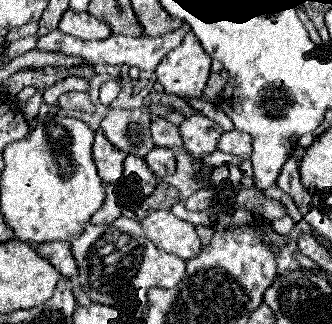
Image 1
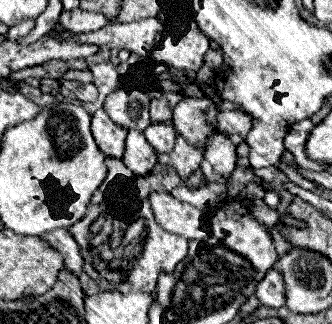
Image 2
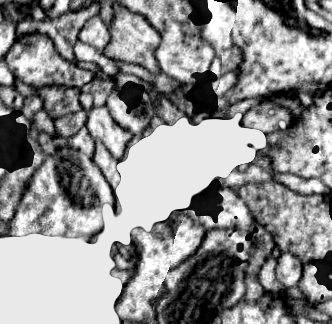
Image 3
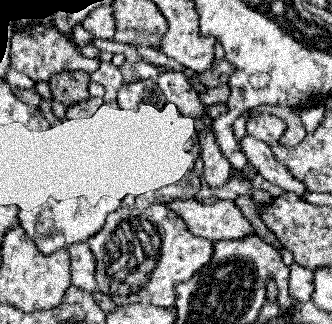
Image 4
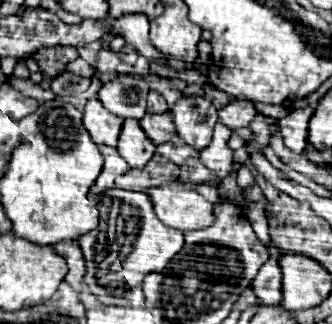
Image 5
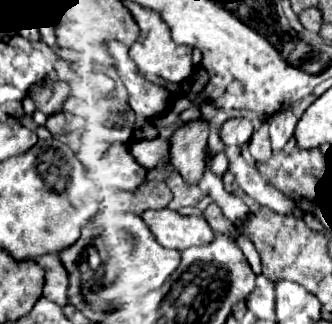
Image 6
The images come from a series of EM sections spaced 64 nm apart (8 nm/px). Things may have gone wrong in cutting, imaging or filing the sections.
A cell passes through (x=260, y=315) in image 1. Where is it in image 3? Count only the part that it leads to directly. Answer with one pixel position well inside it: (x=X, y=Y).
(x=288, y=269)

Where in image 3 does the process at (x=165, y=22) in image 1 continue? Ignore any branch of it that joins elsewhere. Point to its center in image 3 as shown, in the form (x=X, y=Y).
(x=133, y=41)

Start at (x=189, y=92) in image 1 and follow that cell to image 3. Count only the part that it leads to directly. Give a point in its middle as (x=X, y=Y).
(x=181, y=56)

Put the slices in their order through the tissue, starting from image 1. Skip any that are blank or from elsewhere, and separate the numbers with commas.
1, 2, 5, 6, 4, 3

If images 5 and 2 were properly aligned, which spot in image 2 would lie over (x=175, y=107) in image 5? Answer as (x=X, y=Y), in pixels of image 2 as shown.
(x=179, y=113)

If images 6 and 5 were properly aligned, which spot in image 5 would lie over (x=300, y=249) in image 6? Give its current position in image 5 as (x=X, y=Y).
(x=311, y=229)

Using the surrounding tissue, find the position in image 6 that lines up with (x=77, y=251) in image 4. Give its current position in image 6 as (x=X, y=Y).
(x=48, y=266)

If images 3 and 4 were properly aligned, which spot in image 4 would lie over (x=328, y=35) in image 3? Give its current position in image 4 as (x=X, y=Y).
(x=325, y=39)

